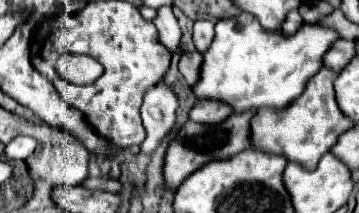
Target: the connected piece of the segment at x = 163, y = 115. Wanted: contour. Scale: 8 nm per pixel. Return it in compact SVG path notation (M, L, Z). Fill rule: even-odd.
M157 84L145 94L141 106L141 118L147 130L147 138L141 142L141 154L151 154L159 144L159 140L167 132L171 132L175 124L175 110L177 110L177 98L165 84Z

